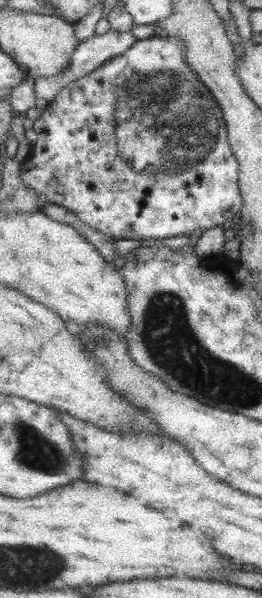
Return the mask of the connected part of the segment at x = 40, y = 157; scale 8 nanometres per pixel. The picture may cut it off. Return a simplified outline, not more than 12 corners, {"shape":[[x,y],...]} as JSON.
{"shape":[[181,38],[137,40],[34,121],[21,178],[117,239],[242,213]]}

